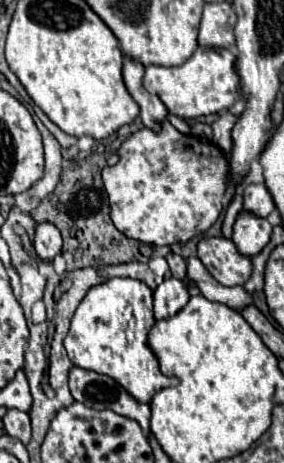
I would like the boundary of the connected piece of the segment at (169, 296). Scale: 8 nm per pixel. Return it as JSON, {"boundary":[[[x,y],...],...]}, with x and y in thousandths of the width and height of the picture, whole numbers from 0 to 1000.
{"boundary":[[[585,600],[542,626],[542,687],[570,691],[613,683],[641,661],[655,661],[655,644],[669,644],[669,635],[648,609],[627,600]]]}

